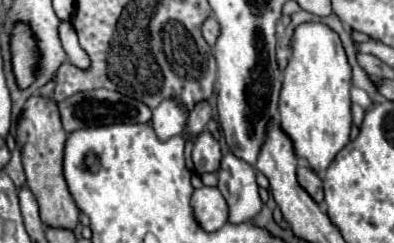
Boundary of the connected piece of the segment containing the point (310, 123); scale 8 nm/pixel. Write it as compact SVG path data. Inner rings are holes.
M323 22L299 24L291 38L291 56L285 68L283 88L279 94L279 114L283 130L287 130L287 134L291 134L291 140L295 142L297 156L305 158L315 172L323 172L331 164L335 154L349 142L349 130L351 130L349 88L351 88L351 66L343 50L341 38Z

